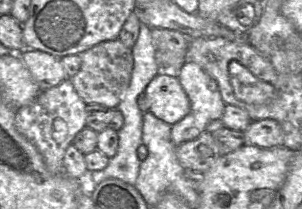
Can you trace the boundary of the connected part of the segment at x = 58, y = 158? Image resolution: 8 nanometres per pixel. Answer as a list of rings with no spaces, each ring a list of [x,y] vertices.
[[[67,77],[57,86],[41,91],[30,104],[16,110],[16,129],[35,145],[46,168],[53,174],[63,172],[63,158],[67,147],[72,144],[76,134],[86,127],[86,105]]]

